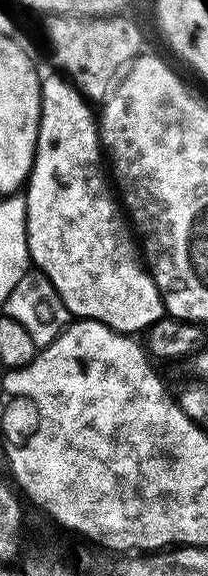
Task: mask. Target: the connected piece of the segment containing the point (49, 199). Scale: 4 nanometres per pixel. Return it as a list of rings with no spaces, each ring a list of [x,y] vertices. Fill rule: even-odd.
[[[55,63],[52,66],[43,74],[43,110],[35,166],[22,198],[27,260],[41,271],[41,275],[45,275],[49,287],[53,287],[57,299],[65,303],[72,318],[88,317],[124,331],[135,331],[138,325],[147,327],[160,316],[159,297],[137,256],[132,238],[125,232],[116,202],[97,168],[89,95],[81,87],[77,75],[73,75],[66,65]]]

